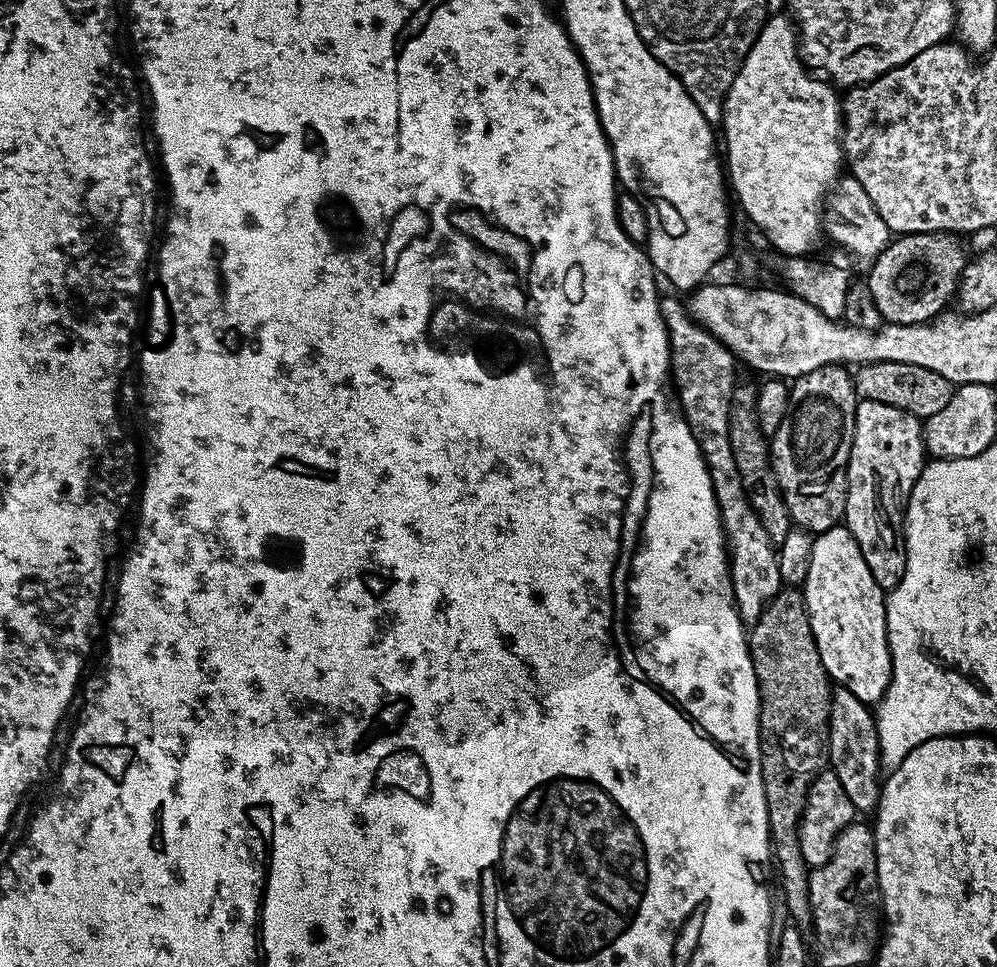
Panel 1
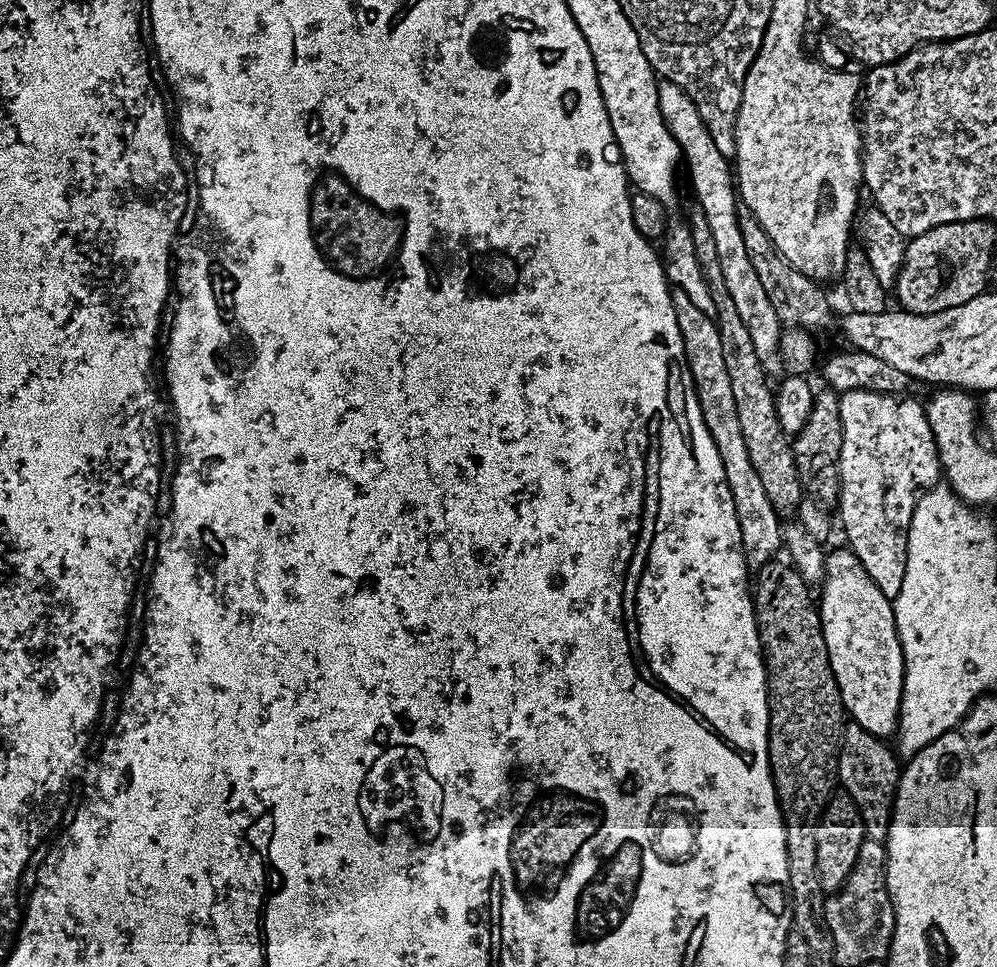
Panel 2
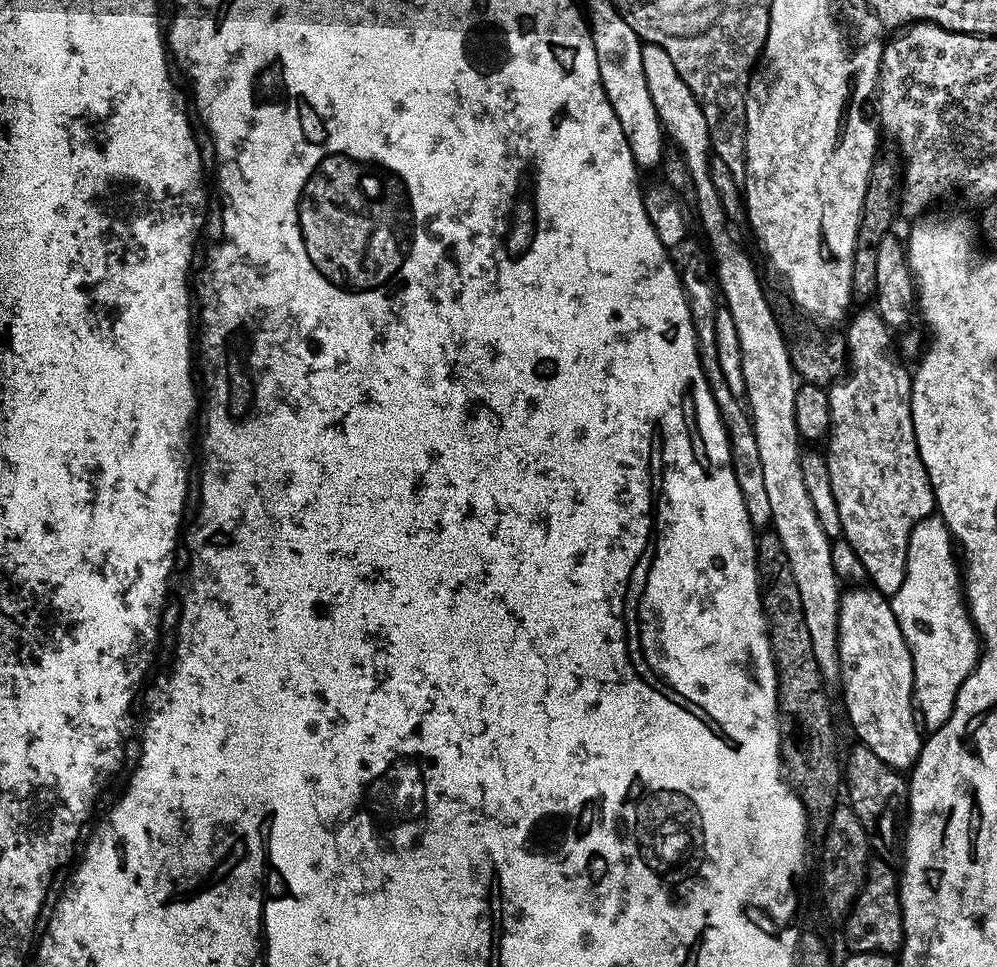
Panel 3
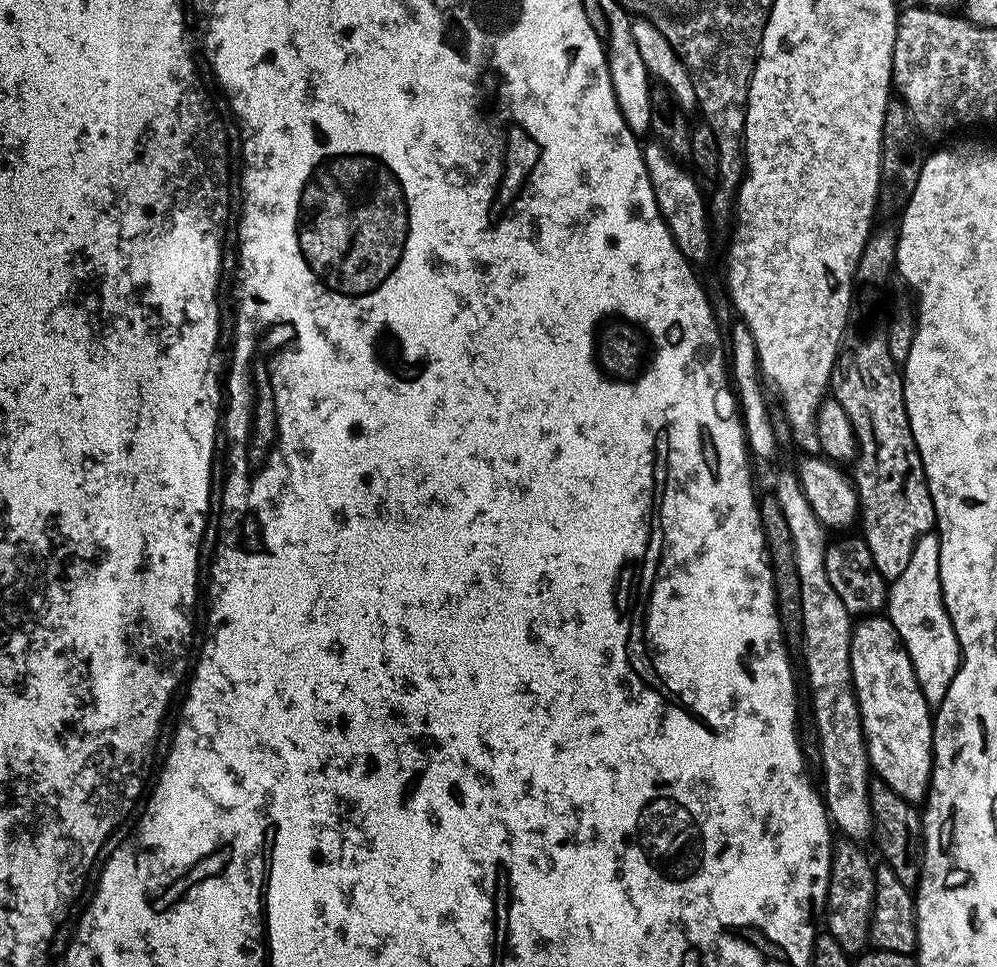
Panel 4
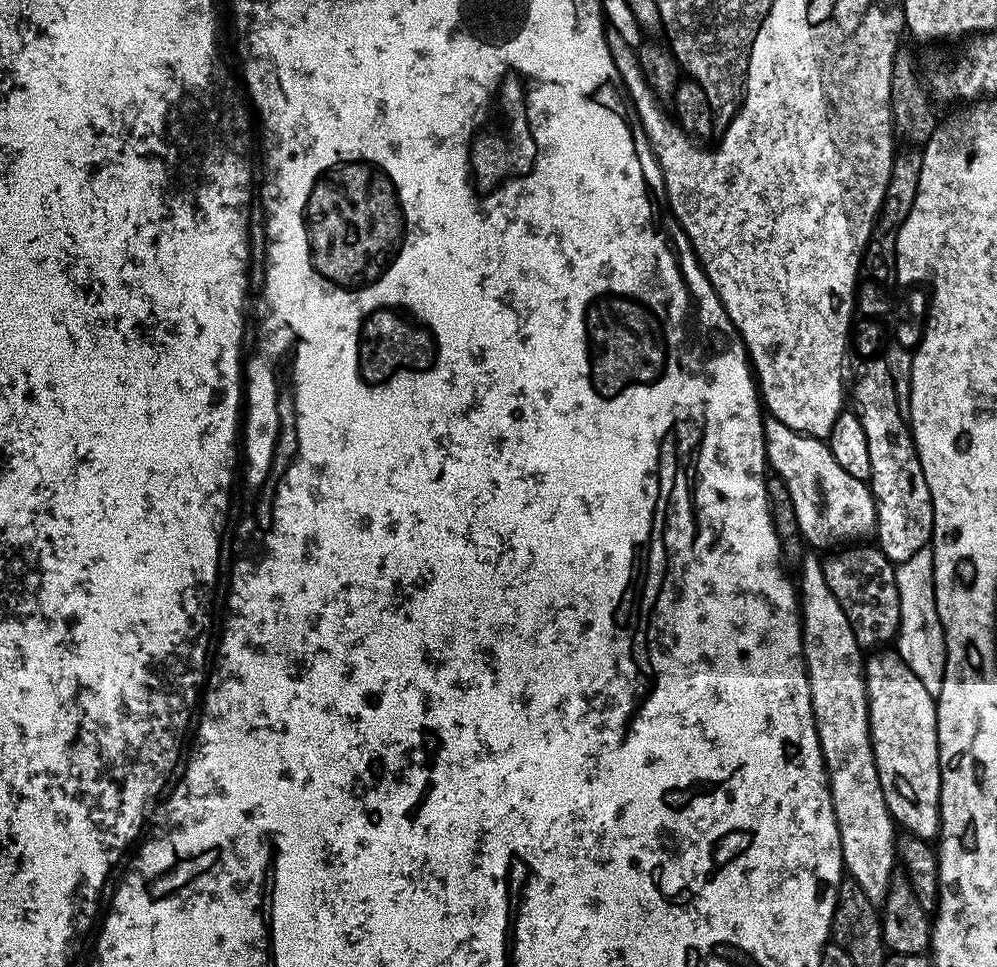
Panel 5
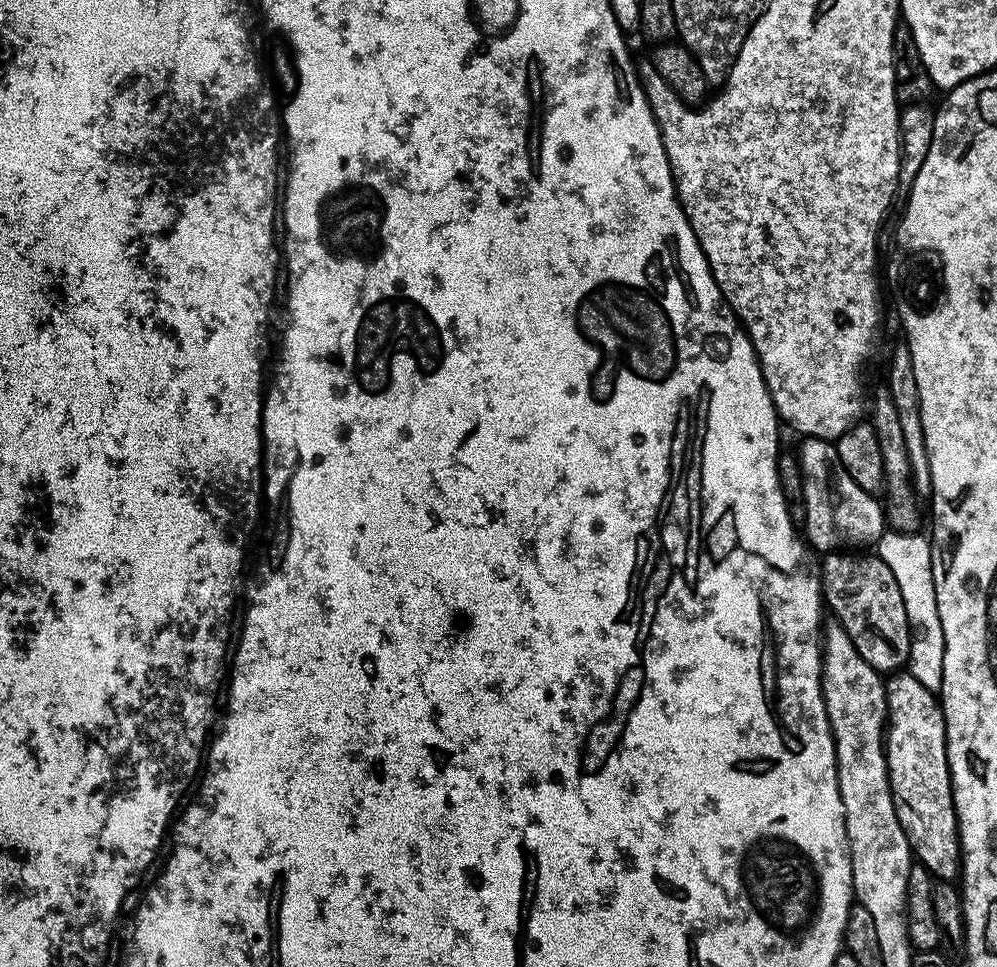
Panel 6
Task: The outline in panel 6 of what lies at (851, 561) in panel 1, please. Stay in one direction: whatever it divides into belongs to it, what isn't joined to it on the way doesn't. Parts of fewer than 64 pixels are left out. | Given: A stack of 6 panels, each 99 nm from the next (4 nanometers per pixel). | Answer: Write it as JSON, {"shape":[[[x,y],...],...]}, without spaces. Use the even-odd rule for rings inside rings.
{"shape":[[[901,670],[887,677],[888,703],[886,755],[898,822],[915,859],[940,882],[952,882],[960,874],[960,832],[952,808],[952,775],[948,769],[944,710],[937,693],[931,692],[912,673]]]}

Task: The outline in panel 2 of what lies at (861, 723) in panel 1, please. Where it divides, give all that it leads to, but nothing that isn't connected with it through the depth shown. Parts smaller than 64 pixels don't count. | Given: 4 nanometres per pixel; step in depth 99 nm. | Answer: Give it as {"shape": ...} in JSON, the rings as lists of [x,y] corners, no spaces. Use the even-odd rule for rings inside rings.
{"shape":[[[855,722],[849,723],[840,737],[840,757],[836,771],[843,795],[851,798],[854,806],[858,806],[858,814],[862,814],[865,837],[881,842],[888,839],[892,807],[896,801],[896,787],[902,771],[897,753],[884,744],[887,743],[881,737],[862,730],[862,726]]]}

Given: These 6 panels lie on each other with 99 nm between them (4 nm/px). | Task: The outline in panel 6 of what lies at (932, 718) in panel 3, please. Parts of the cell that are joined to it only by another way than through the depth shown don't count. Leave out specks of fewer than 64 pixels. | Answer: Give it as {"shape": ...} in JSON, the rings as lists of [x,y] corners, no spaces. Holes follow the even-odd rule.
{"shape":[[[885,531],[874,545],[875,555],[890,566],[894,578],[898,581],[898,590],[902,590],[902,602],[906,602],[906,618],[910,622],[910,654],[907,671],[912,673],[922,686],[931,692],[939,693],[942,686],[942,658],[944,657],[944,635],[942,622],[938,618],[938,602],[932,577],[932,546],[927,535],[911,532]]]}

